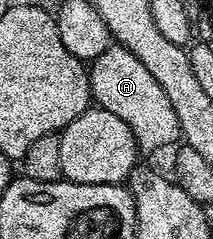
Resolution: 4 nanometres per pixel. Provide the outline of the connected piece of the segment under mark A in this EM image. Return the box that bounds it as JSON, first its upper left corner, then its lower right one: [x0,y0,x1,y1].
[88,44,182,151]

